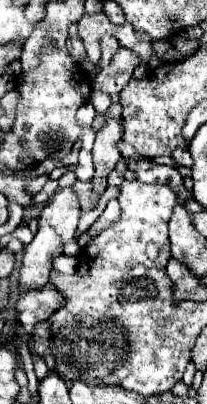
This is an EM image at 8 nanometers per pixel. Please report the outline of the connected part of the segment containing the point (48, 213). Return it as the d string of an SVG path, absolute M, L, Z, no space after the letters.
M72 187L58 189L54 193L54 197L44 205L44 209L40 213L38 233L34 235L32 243L26 245L26 251L24 251L22 269L20 269L20 289L22 291L42 289L46 285L54 257L62 255L64 243L70 241L70 239L74 239L74 235L76 235L78 221L80 221L80 211L82 209L80 209L80 203L78 203L78 195L76 195L76 191Z

